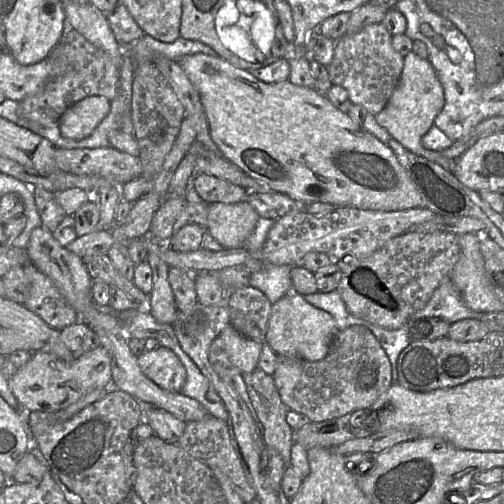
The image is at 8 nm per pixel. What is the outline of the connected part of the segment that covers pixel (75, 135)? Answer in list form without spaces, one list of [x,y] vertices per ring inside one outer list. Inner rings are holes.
[[[89,96],[70,106],[59,120],[61,135],[72,140],[90,136],[109,114],[110,102],[104,96]]]

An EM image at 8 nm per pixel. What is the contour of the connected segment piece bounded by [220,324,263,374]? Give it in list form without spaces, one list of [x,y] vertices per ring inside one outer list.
[[[231,324],[220,333],[231,363],[243,374],[250,373],[258,367],[263,341],[245,337]]]

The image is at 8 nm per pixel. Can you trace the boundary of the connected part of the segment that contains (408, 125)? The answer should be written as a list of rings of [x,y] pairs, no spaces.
[[[411,51],[404,56],[403,70],[392,96],[384,109],[375,114],[375,119],[405,148],[453,173],[453,166],[457,159],[449,159],[440,151],[429,150],[422,145],[422,137],[434,124],[436,116],[442,111],[444,105],[444,89],[433,65],[428,59],[420,58]]]

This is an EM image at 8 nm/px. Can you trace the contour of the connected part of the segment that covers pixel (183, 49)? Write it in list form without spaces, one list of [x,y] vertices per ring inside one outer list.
[[[143,35],[141,37],[146,45],[153,51],[155,55],[162,55],[168,59],[176,60],[196,53],[203,53],[211,56],[216,56],[216,52],[208,45],[195,41],[187,40],[179,37],[172,43],[165,43],[152,38],[149,35]]]

